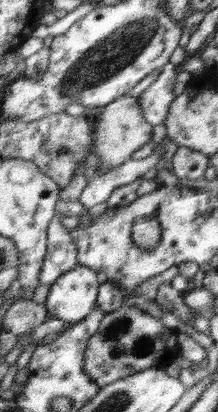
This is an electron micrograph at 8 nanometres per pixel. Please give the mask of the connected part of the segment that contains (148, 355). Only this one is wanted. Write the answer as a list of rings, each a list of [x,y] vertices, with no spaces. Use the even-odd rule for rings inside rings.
[[[121,305],[105,314],[97,333],[90,339],[83,370],[99,387],[104,387],[143,369],[165,368],[178,355],[174,332],[165,327],[162,320],[136,306]]]

